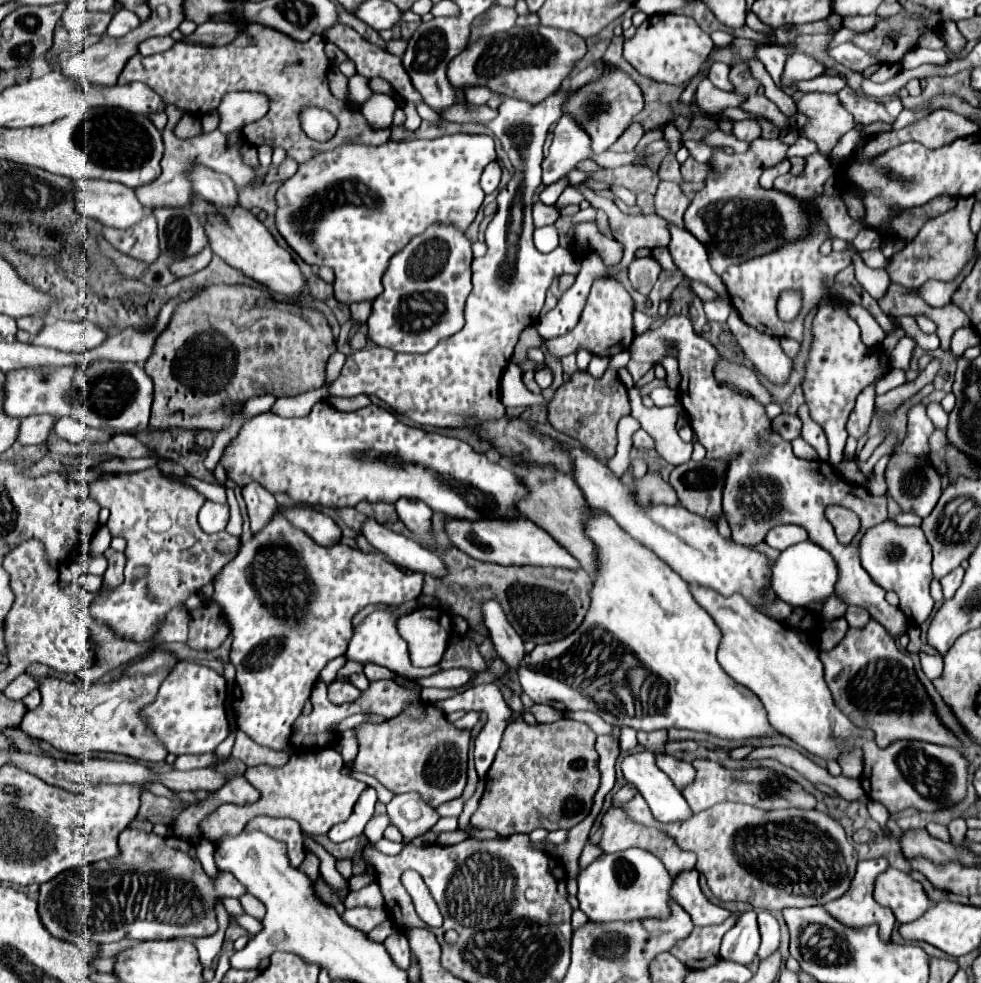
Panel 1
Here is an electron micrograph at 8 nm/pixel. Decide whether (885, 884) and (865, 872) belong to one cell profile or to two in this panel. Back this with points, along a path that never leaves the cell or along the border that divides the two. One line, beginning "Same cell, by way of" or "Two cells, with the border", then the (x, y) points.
Two cells, with the border (889, 868), (876, 877), (873, 896), (876, 903), (892, 910), (897, 922)

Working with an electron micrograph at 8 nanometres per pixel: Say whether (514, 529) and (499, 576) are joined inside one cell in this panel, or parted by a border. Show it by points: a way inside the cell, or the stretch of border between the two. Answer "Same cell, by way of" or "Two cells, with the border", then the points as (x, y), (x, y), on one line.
Two cells, with the border (456, 547), (472, 557), (472, 559), (497, 563), (503, 566), (552, 566), (573, 570), (581, 568)

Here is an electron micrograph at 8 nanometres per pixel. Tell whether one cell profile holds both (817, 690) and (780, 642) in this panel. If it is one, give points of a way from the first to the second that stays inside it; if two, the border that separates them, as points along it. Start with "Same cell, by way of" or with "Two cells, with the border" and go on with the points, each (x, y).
Same cell, by way of (793, 655)

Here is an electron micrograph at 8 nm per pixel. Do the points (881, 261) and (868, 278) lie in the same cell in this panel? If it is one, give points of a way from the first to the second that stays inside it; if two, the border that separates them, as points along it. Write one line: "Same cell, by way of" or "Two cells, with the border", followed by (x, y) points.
Two cells, with the border (859, 252), (859, 256), (862, 258), (862, 261), (868, 267), (885, 270)

